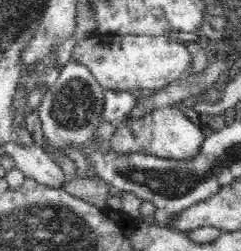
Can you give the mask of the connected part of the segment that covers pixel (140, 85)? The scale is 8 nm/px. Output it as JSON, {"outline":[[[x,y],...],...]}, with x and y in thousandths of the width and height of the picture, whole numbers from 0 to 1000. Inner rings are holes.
{"outline":[[[402,127],[382,147],[324,167],[320,183],[299,235],[349,255],[432,359],[531,363],[614,351],[647,363],[751,311],[768,283],[788,287],[784,271],[801,247],[801,219],[776,179],[705,151],[697,135],[506,147]]]}

